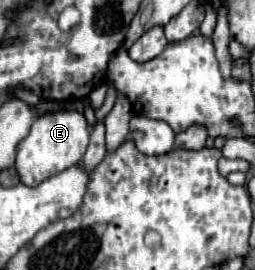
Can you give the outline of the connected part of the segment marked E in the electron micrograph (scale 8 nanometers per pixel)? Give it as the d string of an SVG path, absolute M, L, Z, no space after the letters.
M50 111L40 115L32 125L30 135L18 145L16 169L20 181L26 185L38 185L48 177L80 163L88 147L88 137L90 137L90 127L84 113L80 111Z

